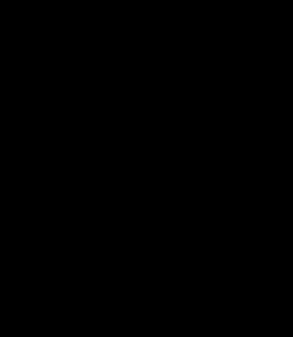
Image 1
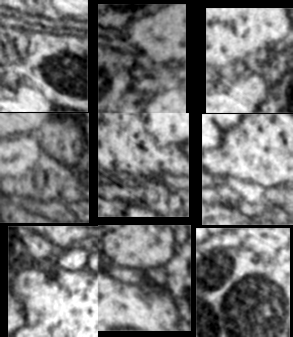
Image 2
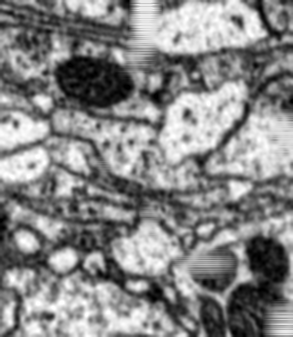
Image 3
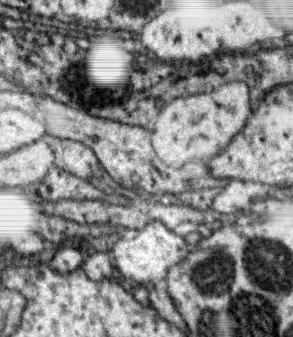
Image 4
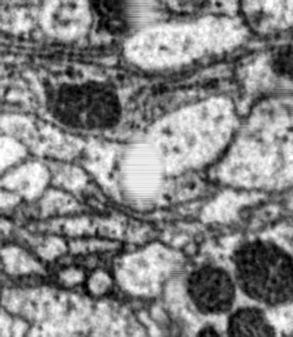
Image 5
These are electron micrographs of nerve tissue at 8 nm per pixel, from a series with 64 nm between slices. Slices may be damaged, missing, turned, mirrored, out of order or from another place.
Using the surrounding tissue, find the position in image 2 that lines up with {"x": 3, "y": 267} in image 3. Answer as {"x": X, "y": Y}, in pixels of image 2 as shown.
{"x": 12, "y": 269}

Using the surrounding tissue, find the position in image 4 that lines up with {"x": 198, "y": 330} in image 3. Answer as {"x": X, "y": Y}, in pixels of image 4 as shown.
{"x": 195, "y": 332}

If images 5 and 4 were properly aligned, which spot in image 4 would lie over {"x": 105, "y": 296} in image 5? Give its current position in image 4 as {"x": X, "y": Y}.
{"x": 107, "y": 280}

